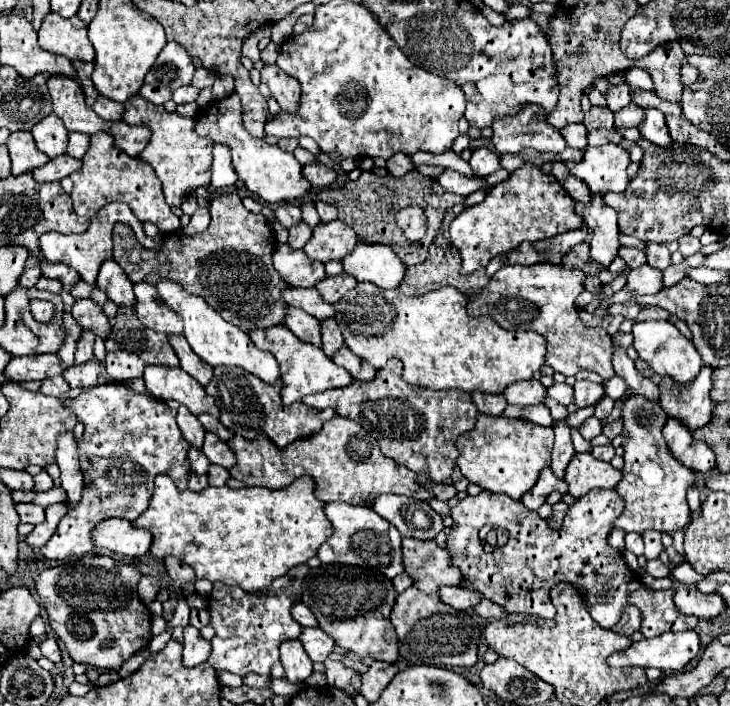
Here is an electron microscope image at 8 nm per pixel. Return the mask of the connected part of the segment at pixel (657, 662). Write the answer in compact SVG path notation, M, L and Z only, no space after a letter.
M694 630L662 634L658 638L636 640L630 648L620 650L608 658L614 668L642 666L660 668L664 672L682 672L698 656L700 638Z

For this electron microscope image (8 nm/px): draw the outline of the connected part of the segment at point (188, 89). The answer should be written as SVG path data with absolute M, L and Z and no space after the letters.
M182 86L182 88L178 88L176 92L174 92L174 96L172 96L172 100L176 102L176 104L186 104L186 102L194 102L196 98L200 96L200 90L196 88L196 86Z

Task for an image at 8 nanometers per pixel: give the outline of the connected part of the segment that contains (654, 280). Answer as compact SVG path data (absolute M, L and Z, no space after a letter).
M640 266L640 268L634 268L628 272L628 284L616 292L616 296L612 296L610 300L602 302L600 304L600 310L596 308L596 316L604 316L606 314L606 308L612 304L612 302L628 302L632 296L638 296L638 294L656 294L662 290L662 272L656 270L654 266Z

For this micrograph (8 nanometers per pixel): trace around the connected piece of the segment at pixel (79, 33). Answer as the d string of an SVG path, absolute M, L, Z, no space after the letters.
M50 12L38 30L38 42L44 50L62 54L68 60L94 60L94 48L88 40L86 24L78 16L62 18L60 14Z

